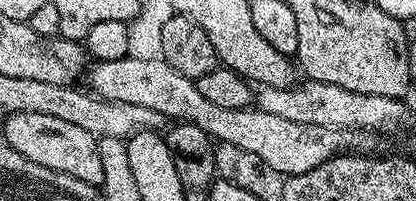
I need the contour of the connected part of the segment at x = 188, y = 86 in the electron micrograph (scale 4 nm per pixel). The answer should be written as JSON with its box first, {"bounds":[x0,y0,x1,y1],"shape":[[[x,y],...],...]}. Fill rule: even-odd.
{"bounds":[88,54,371,177],"shape":[[[131,54],[119,60],[100,60],[89,69],[88,80],[89,76],[88,88],[93,95],[112,102],[146,106],[148,110],[156,110],[171,121],[200,126],[200,130],[204,130],[215,141],[232,142],[232,146],[241,146],[243,150],[257,154],[263,162],[272,166],[272,170],[280,170],[285,177],[308,174],[308,170],[316,170],[316,166],[328,162],[334,156],[358,154],[369,149],[366,147],[371,137],[352,128],[288,122],[288,118],[268,114],[257,106],[216,106],[216,102],[208,102],[208,98],[200,94],[195,81],[172,70],[172,66],[168,66],[168,62],[161,58],[145,60],[142,56]]]}

